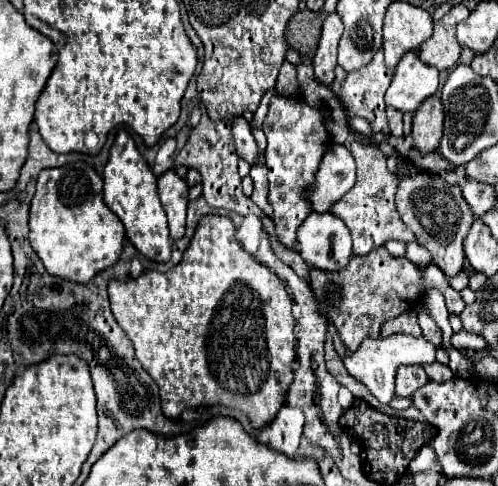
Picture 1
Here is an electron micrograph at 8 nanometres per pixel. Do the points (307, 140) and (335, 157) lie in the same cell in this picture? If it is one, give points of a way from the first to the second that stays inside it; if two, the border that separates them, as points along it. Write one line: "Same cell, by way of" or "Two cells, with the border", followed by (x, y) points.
Two cells, with the border (313, 211), (309, 201), (303, 197), (303, 193), (315, 180), (323, 153), (326, 153), (331, 141)

